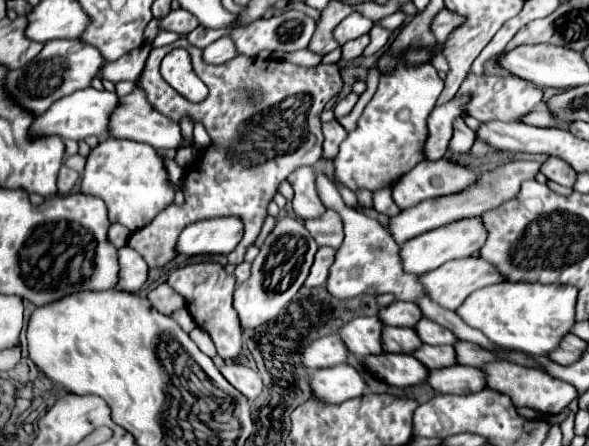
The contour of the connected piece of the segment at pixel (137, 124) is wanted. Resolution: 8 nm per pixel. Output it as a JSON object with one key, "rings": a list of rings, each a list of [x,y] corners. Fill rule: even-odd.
{"rings":[[[136,87],[130,95],[120,97],[120,107],[118,107],[118,111],[114,111],[114,115],[110,119],[110,135],[118,137],[118,139],[132,139],[132,141],[148,143],[160,153],[166,153],[168,149],[180,149],[182,141],[184,141],[184,137],[180,133],[180,125],[172,119],[166,119],[166,115],[154,111],[154,107],[150,107],[150,103],[146,103],[146,97],[140,87]]]}

